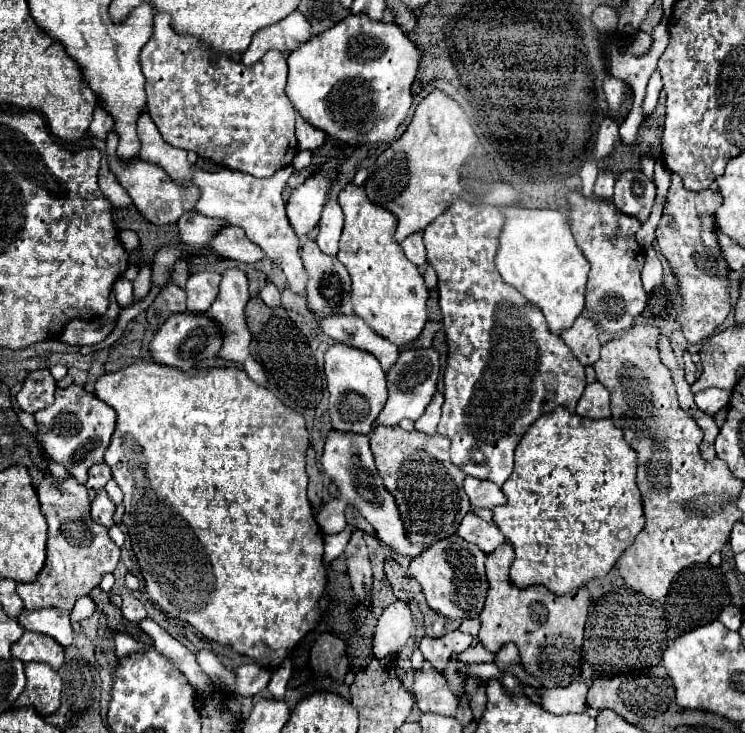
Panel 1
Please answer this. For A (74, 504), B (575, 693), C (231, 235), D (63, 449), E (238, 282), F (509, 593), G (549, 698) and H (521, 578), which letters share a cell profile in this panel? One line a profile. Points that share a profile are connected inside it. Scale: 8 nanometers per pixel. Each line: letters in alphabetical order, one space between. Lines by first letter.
A
B G
C
D
E
F
H

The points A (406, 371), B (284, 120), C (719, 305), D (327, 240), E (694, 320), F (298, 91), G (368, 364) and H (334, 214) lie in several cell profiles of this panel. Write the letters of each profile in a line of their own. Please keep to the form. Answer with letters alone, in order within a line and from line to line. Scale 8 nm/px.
A
B
C E
D H
F
G

